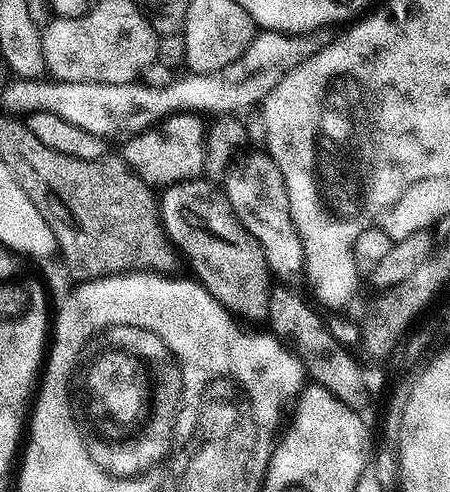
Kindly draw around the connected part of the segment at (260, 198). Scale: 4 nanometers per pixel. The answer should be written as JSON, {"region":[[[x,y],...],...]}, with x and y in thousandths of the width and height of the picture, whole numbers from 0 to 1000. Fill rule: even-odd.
{"region":[[[584,305],[540,317],[542,333],[527,337],[504,358],[507,415],[533,443],[533,455],[573,490],[607,561],[669,557],[676,541],[676,508],[653,449],[644,441],[644,409],[636,368],[611,323]],[[533,339],[533,341],[531,341]]]}

